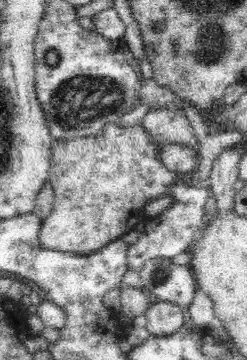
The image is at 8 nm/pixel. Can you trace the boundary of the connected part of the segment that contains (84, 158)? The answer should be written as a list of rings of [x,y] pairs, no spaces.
[[[112,121],[105,124],[103,129],[100,129],[93,135],[80,135],[79,137],[60,139],[55,142],[52,150],[51,167],[47,178],[49,186],[52,187],[55,192],[55,204],[50,216],[42,221],[39,234],[40,247],[58,249],[58,251],[72,251],[73,253],[80,253],[81,256],[88,255],[110,244],[112,241],[122,238],[126,232],[134,231],[134,228],[139,225],[140,222],[138,218],[142,218],[144,206],[146,206],[150,200],[156,200],[158,196],[174,191],[174,186],[176,186],[179,181],[177,173],[170,171],[170,169],[160,161],[159,153],[160,146],[156,144],[156,140],[152,139],[152,135],[148,135],[148,131],[142,127],[142,123],[122,127],[118,125],[117,121]]]

